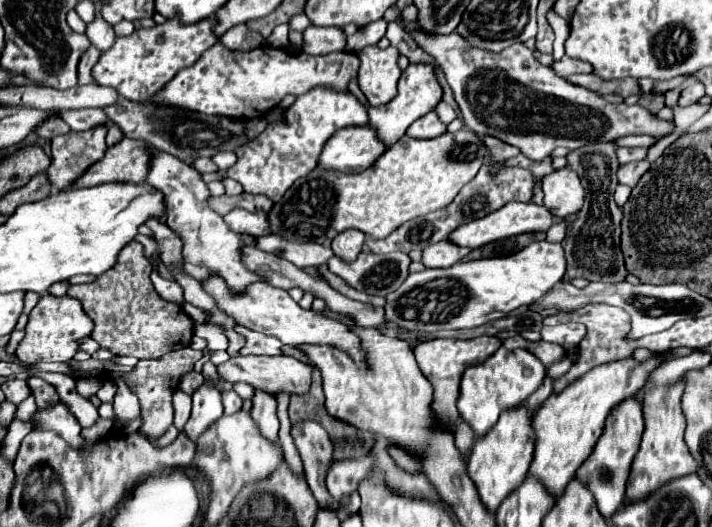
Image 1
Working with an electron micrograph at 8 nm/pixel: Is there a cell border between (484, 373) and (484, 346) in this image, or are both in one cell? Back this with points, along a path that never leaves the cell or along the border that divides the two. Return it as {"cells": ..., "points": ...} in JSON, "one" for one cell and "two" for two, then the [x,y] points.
{"cells":"two","points":[[461,420],[457,402],[460,396],[460,385],[464,371],[472,365],[483,363],[502,346]]}

